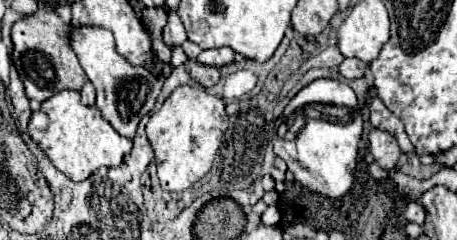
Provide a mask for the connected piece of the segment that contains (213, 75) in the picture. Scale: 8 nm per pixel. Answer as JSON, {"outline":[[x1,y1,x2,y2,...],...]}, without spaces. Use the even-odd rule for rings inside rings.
{"outline":[[191,60,191,70,189,70,189,74,191,74,201,86,213,86,213,84,219,82,219,68,201,64,201,62,197,62,197,60]]}

